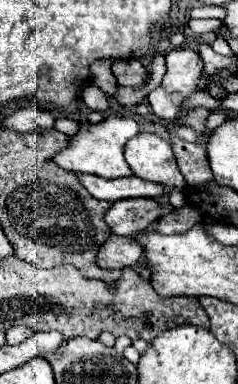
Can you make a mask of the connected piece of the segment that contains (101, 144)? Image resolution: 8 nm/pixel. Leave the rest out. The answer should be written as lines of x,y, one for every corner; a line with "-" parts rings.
110,116
98,124
84,122
80,124
80,130
70,138
68,148
54,154
54,162
60,164
64,170
72,172
88,172
102,178
124,178
132,176
130,166
124,160
124,146
126,142
138,134
138,124
130,118
118,118

